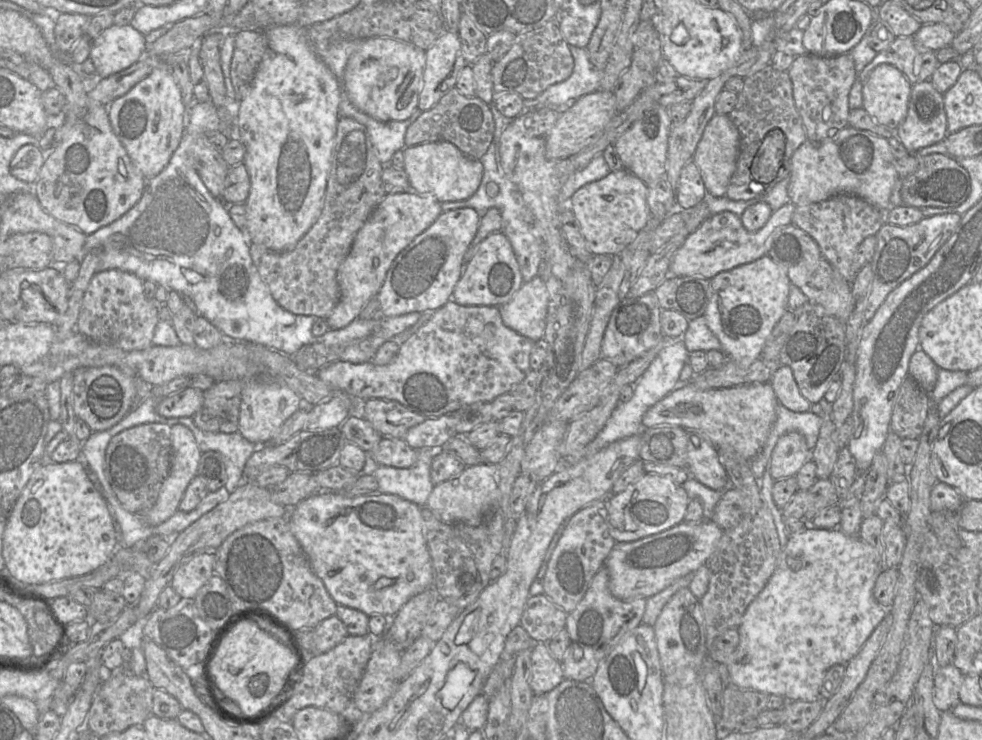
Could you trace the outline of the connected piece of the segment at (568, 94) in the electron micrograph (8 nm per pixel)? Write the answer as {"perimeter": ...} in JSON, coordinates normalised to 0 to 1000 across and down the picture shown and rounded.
{"perimeter":[[[580,62],[580,68],[585,78],[582,100],[574,109],[562,114],[546,132],[534,134],[533,145],[568,146],[578,135],[588,135],[610,120],[615,96],[601,84],[596,65]]]}

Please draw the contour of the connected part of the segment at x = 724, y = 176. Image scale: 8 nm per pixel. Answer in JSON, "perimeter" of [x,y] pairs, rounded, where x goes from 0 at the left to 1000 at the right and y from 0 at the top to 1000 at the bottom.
{"perimeter":[[[729,153],[720,166],[705,212],[712,227],[720,261],[726,265],[739,264],[744,238],[749,228],[753,193],[752,174],[741,155]]]}

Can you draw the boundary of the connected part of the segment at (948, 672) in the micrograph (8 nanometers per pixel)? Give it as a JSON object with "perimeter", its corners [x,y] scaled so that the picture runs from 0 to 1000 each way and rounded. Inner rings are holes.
{"perimeter":[[[970,899],[953,901],[950,912],[950,949],[957,962],[968,961],[979,950],[977,934],[981,919],[982,912]]]}

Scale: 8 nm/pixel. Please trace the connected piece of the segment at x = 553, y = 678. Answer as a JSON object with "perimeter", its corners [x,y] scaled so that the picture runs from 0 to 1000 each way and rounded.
{"perimeter":[[[547,868],[542,876],[540,928],[544,939],[555,939],[574,919],[572,897],[559,881],[556,869]]]}

